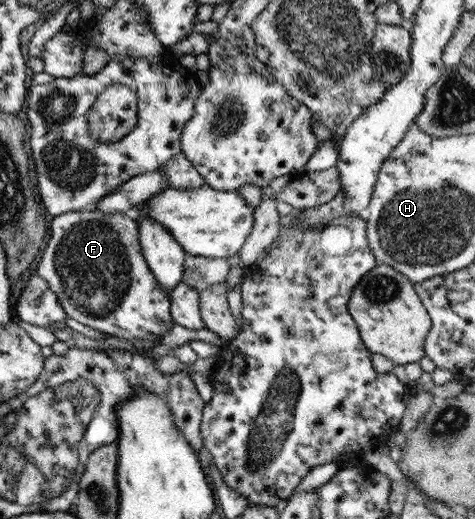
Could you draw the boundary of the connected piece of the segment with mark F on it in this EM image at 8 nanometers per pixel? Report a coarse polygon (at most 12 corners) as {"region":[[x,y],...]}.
{"region":[[54,216],[37,275],[71,319],[161,341],[137,219]]}

